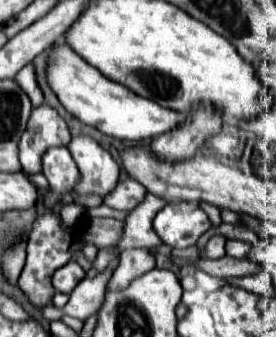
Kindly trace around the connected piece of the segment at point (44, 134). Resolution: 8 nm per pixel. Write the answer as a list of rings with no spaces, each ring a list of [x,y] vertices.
[[[42,103],[32,109],[28,127],[20,139],[20,165],[28,173],[40,173],[40,157],[46,149],[56,145],[68,145],[70,129],[56,109]]]

